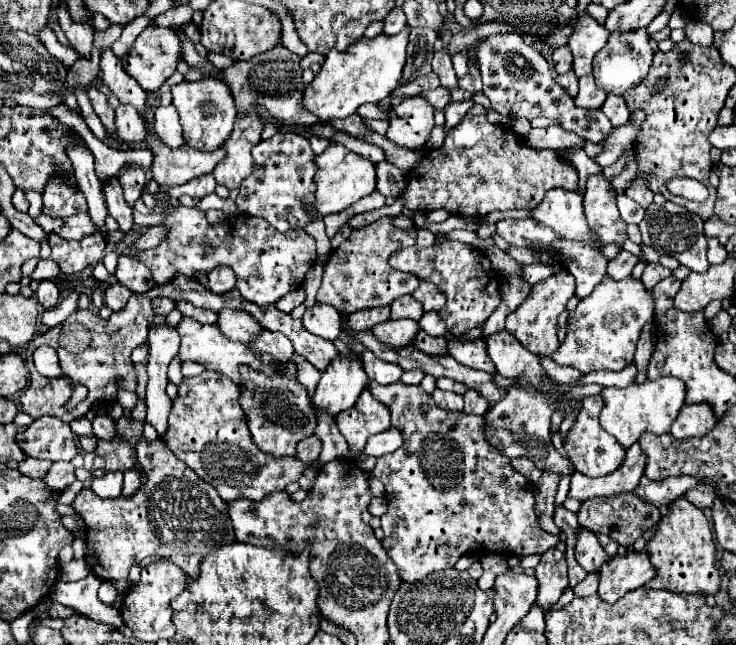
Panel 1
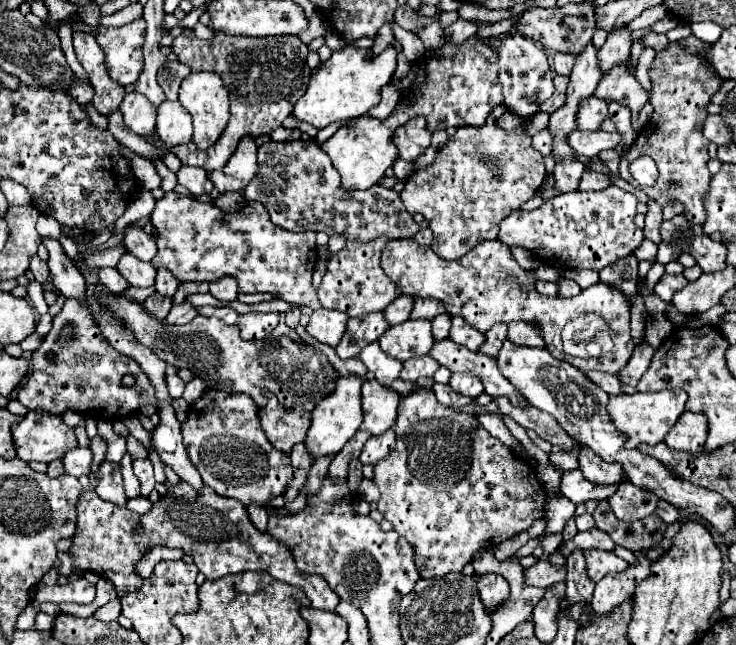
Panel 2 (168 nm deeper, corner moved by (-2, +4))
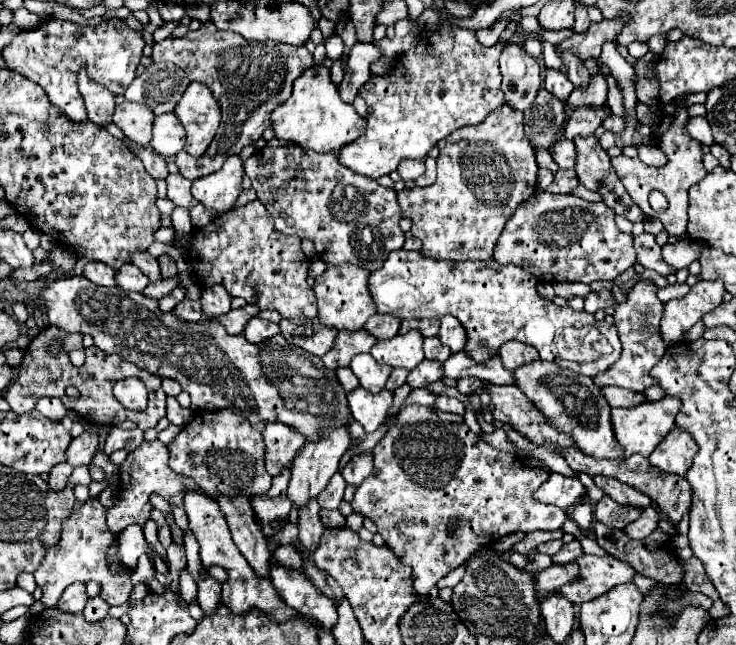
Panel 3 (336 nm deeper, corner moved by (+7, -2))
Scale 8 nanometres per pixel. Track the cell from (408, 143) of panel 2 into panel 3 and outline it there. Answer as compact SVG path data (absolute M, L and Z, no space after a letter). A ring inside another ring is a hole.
M405 158L399 168L397 168L399 176L403 180L415 180L419 178L423 172L425 172L425 158L419 158L419 160L411 160L411 158Z

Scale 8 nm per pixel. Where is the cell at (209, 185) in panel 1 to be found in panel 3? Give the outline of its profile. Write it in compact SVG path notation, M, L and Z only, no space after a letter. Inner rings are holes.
M181 174L167 176L167 198L173 204L185 206L185 208L193 208L197 204L197 200L191 194L191 180L183 178Z

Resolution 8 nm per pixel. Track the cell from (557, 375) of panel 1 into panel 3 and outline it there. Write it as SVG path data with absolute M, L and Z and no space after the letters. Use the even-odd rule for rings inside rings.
M605 386L603 388L603 396L607 398L609 406L637 406L641 402L645 402L645 396L639 394L639 392L627 392L627 390L621 390L621 388L609 388Z

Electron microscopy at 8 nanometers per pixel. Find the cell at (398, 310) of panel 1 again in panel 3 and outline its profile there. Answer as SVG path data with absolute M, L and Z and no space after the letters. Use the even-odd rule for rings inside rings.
M375 314L367 320L365 330L371 332L377 340L387 340L393 338L399 332L401 320L397 316L387 316L387 314Z

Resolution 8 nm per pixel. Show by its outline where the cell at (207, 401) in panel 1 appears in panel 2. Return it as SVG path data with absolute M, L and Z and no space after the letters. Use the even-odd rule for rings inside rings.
M213 388L204 393L206 396L192 406L188 420L182 424L182 442L204 484L220 496L244 502L244 506L282 496L292 480L292 464L286 454L280 454L268 442L254 400L246 394L228 394Z

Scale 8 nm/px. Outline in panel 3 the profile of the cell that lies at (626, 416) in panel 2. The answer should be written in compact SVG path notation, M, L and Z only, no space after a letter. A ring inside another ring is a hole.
M661 398L659 402L643 402L633 408L611 408L611 424L615 438L625 450L625 456L631 456L635 452L649 456L657 444L669 434L669 430L675 426L675 416L681 408L681 402L677 398Z

